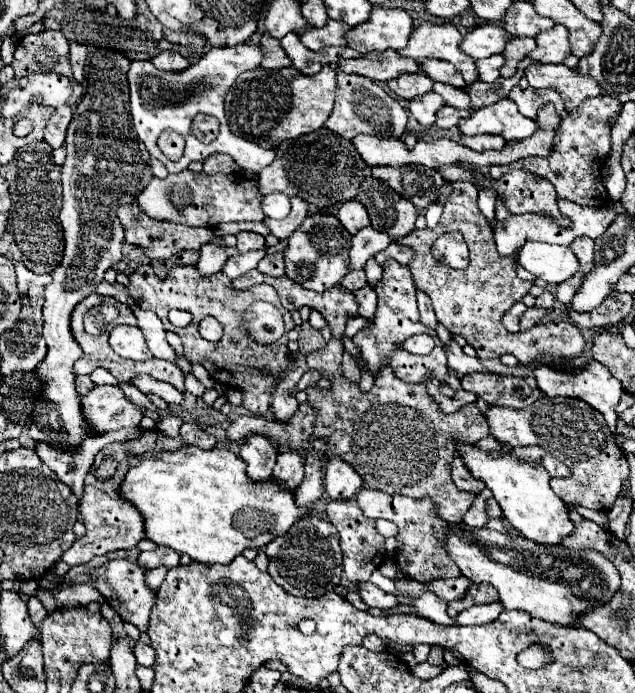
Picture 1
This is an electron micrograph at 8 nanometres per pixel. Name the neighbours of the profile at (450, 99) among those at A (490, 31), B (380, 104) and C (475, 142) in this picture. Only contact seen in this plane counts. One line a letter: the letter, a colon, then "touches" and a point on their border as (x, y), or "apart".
A: apart
B: apart
C: apart

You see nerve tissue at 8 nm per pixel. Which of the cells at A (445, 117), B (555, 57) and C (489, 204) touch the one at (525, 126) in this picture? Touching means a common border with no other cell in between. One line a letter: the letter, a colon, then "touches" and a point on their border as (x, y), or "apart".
A: touches (462, 117)
B: apart
C: apart

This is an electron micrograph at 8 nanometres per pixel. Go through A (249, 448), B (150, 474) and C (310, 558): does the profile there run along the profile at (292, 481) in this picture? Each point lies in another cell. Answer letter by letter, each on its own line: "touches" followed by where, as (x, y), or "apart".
A: touches (275, 463)
B: touches (282, 483)
C: apart

